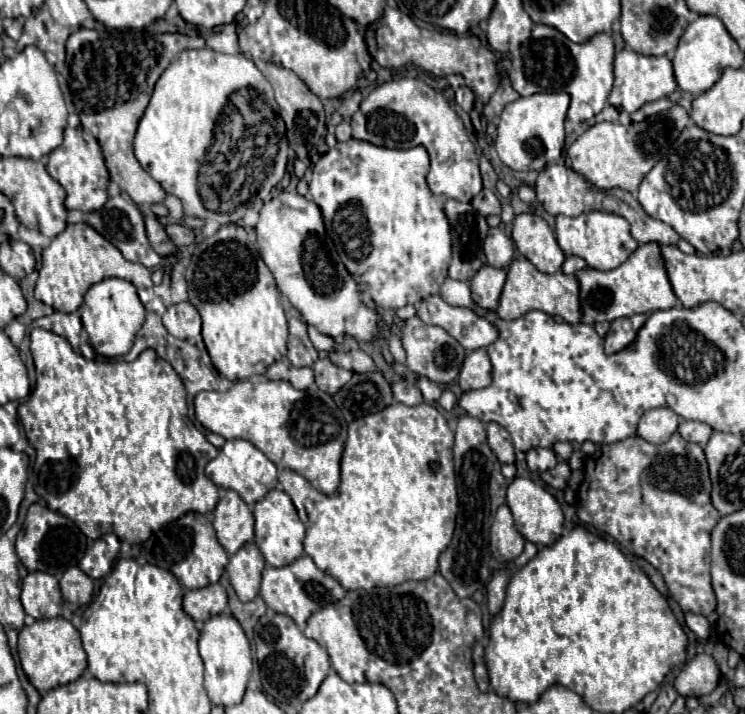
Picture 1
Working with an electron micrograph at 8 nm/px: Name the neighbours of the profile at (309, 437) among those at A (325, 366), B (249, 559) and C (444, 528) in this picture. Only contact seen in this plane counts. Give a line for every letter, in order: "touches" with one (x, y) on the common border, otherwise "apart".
A: touches (323, 390)
B: apart
C: touches (339, 468)

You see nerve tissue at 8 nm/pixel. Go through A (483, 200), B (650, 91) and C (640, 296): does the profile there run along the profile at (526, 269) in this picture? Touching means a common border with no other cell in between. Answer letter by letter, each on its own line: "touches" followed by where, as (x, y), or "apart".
A: apart
B: apart
C: touches (578, 297)

